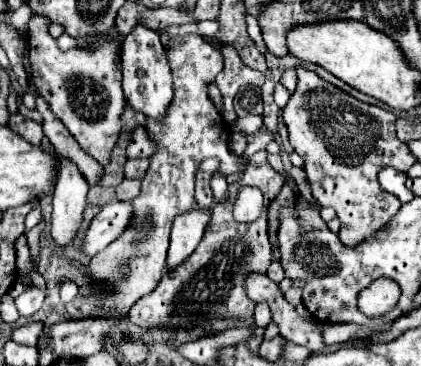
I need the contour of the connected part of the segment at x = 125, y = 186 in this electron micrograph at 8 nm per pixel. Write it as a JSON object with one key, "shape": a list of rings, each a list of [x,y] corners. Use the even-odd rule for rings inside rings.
{"shape":[[[126,179],[118,187],[118,199],[120,201],[132,201],[140,193],[140,181],[138,179]]]}

